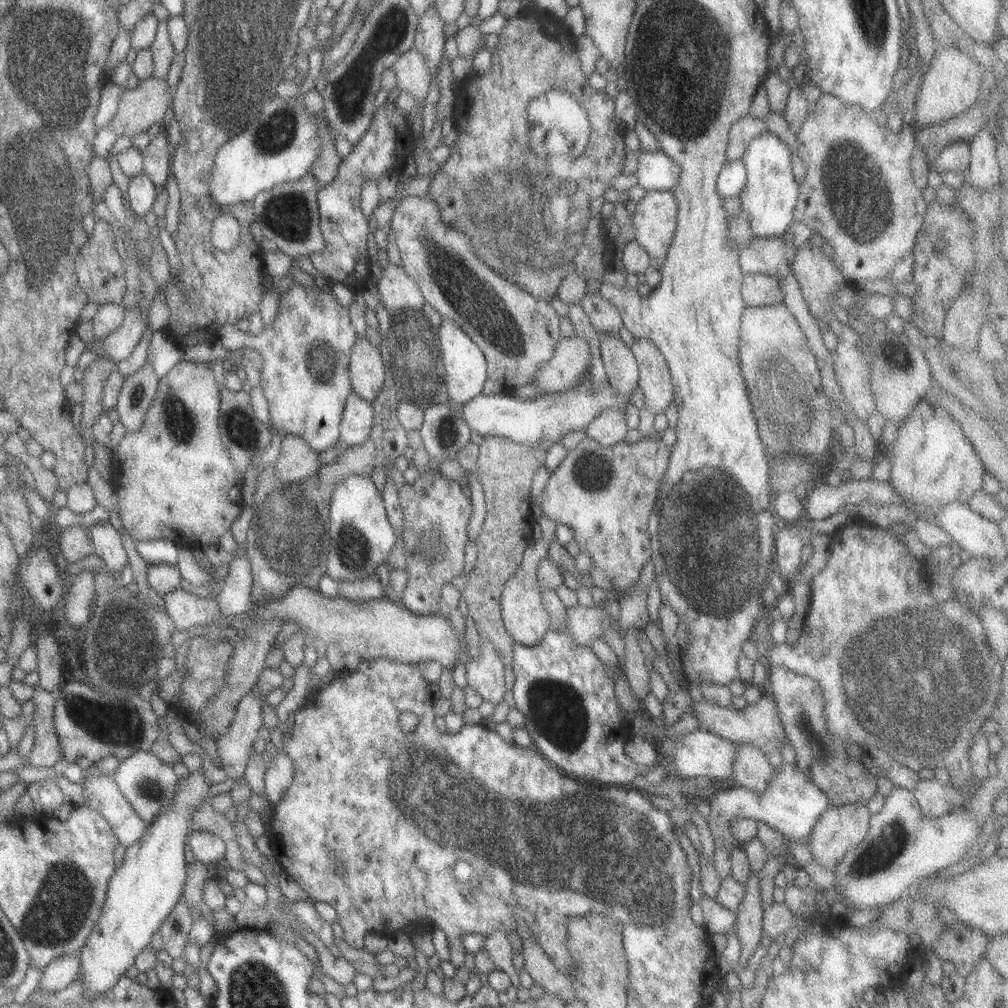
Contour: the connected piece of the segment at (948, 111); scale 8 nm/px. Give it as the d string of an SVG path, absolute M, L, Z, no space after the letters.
M955 47L934 50L926 70L913 97L914 119L909 121L915 130L939 124L969 109L976 102L980 80L985 77L984 70Z

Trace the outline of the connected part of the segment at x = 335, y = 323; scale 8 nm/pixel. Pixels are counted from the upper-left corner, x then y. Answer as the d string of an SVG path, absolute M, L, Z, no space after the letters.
M292 283L279 298L279 305L270 326L263 326L261 332L249 336L246 333L241 335L236 326L222 325L218 327L215 345L221 345L229 352L240 348L259 352L263 368L255 380L261 386L261 392L267 401L269 421L273 428L298 437L311 451L319 454L338 443L343 406L352 392L348 380L348 358L358 335L349 321L347 308L340 305L331 293L315 285L304 288L303 284Z

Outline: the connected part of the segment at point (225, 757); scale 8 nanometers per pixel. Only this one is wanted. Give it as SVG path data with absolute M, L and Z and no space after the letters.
M248 692L236 704L234 715L225 734L215 740L216 753L225 778L236 780L242 778L253 741L262 727L261 705L265 696L253 697Z

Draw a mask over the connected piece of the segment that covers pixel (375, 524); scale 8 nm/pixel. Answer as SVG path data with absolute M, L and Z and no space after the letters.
M351 475L333 488L328 504L327 532L329 541L328 555L326 556L326 574L335 582L337 590L339 583L350 583L355 579L364 579L373 574L373 570L379 564L383 564L389 556L390 550L394 547L396 536L387 520L381 494L369 476Z

